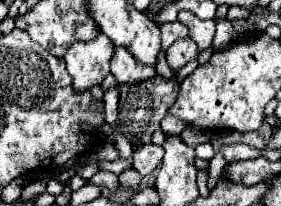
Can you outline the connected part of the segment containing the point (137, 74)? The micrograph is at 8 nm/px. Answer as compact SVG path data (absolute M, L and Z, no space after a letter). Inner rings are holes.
M115 48L115 54L111 58L111 74L117 80L117 86L137 80L149 80L155 76L155 68L141 66L125 48Z

